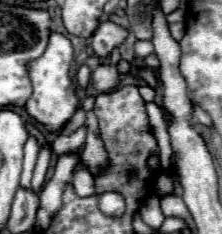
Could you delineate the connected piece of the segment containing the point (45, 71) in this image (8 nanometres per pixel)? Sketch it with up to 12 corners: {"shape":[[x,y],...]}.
{"shape":[[54,32],[28,64],[26,112],[48,132],[80,106],[72,42]]}

